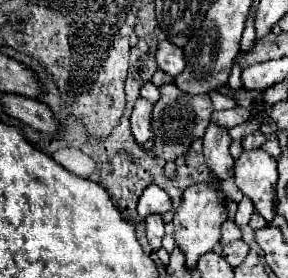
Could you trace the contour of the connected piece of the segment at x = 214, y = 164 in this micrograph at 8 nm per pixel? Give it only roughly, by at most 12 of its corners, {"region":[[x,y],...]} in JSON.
{"region":[[209,124],[203,156],[211,174],[223,182],[235,160],[229,132]]}

